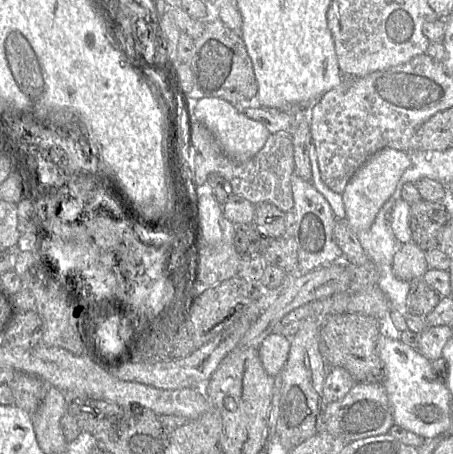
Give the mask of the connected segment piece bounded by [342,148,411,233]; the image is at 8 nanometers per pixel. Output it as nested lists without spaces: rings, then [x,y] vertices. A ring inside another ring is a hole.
[[[383,148],[372,155],[351,177],[342,193],[346,212],[345,222],[354,232],[367,230],[378,212],[394,193],[403,173],[411,166],[408,153],[392,148]]]

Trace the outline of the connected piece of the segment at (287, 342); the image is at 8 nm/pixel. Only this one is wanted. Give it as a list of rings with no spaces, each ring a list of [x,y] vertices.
[[[270,334],[257,348],[259,358],[270,376],[276,376],[283,369],[291,347],[291,338]]]

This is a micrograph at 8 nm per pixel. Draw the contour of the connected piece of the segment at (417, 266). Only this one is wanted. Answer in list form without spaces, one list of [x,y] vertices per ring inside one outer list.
[[[409,242],[400,245],[393,259],[393,273],[397,278],[411,282],[422,279],[427,270],[425,252],[417,244]]]

